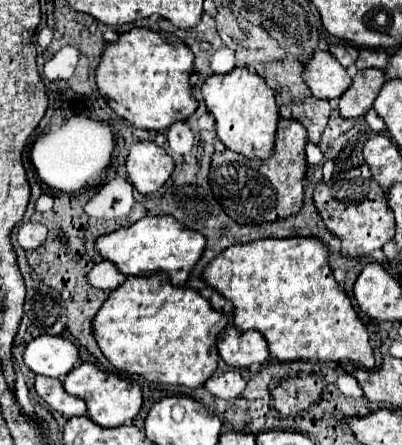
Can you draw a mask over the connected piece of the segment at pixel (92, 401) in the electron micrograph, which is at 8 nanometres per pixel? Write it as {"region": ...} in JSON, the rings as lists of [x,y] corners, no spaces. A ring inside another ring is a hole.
{"region":[[[83,362],[81,366],[75,366],[67,374],[67,378],[63,380],[63,386],[69,394],[79,396],[87,402],[87,410],[89,410],[91,420],[103,428],[117,428],[117,426],[133,422],[133,418],[139,414],[139,410],[143,406],[143,394],[137,384],[127,382],[119,376],[105,374],[103,370],[99,370],[91,362]]]}

